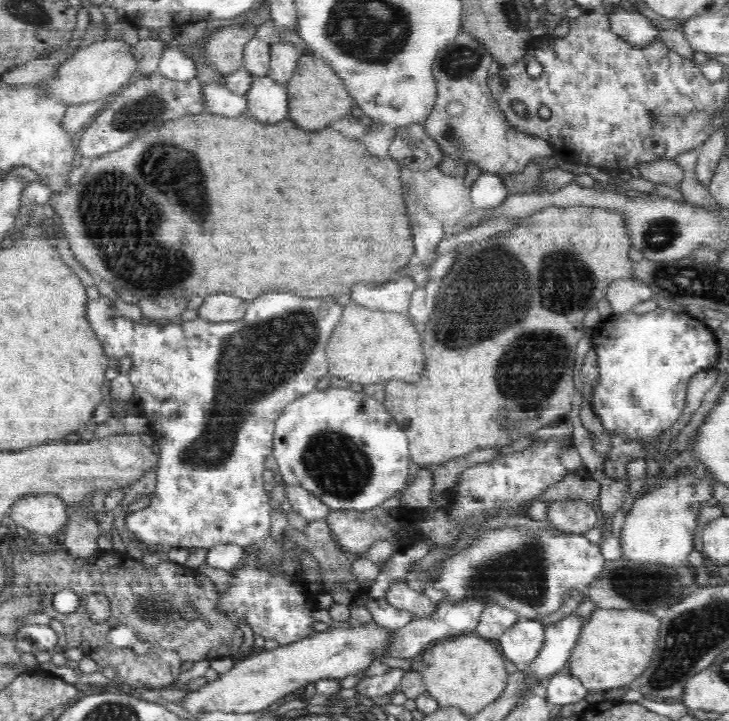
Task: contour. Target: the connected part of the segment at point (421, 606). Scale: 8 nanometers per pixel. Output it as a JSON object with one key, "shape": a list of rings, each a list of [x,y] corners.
{"shape":[[[396,582],[388,586],[384,597],[394,608],[410,613],[412,619],[430,617],[438,606],[438,603],[432,602],[424,593],[418,593],[406,582]]]}

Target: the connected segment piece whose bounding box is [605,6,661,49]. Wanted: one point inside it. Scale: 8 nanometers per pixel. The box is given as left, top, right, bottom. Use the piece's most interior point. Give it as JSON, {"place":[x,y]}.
{"place":[638,31]}

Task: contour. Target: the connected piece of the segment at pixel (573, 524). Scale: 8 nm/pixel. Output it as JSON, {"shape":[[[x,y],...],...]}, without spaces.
{"shape":[[[583,501],[548,503],[550,523],[565,533],[584,535],[598,526],[602,518],[596,504]]]}

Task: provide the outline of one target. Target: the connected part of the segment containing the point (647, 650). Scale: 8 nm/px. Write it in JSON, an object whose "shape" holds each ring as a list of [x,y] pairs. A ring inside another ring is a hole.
{"shape":[[[596,608],[582,626],[578,640],[570,652],[568,668],[591,692],[605,692],[626,686],[638,678],[656,652],[661,620],[658,613],[636,609]]]}

